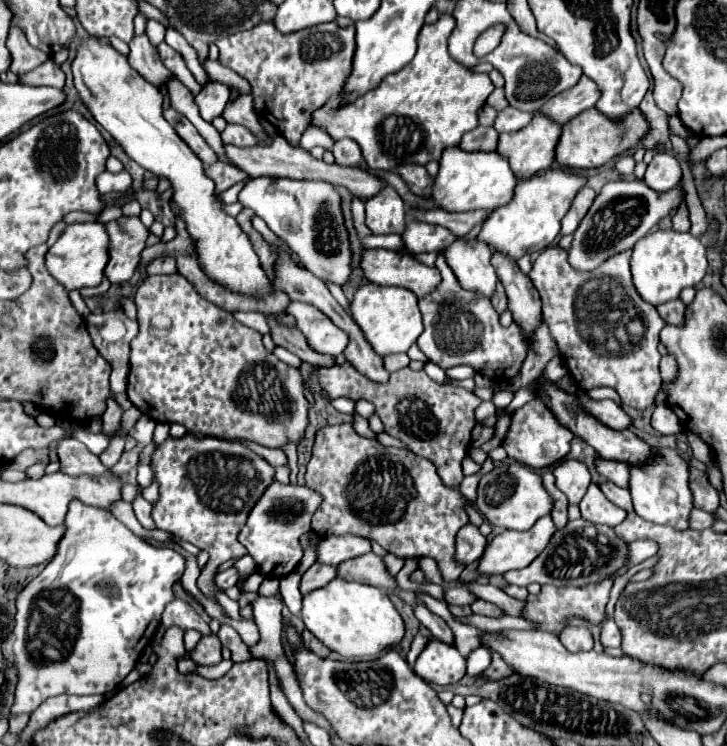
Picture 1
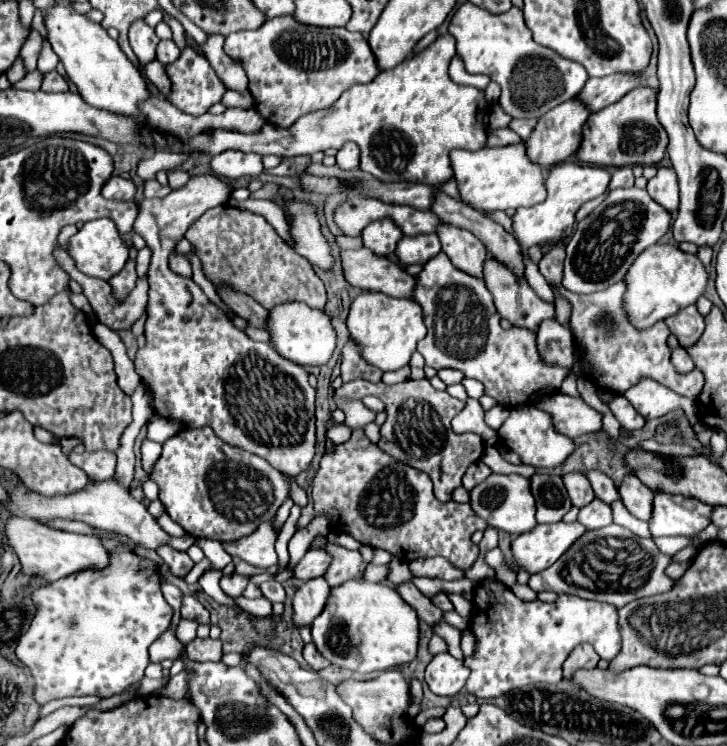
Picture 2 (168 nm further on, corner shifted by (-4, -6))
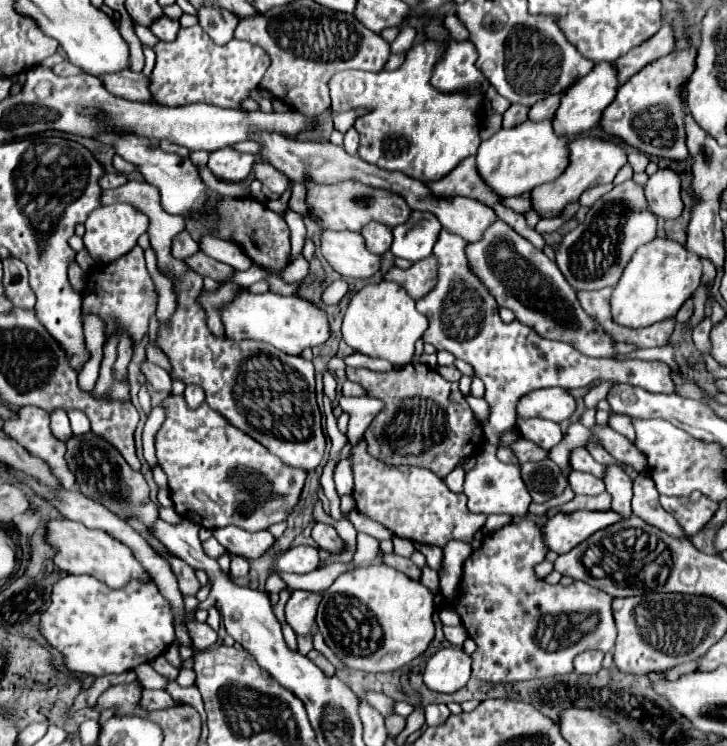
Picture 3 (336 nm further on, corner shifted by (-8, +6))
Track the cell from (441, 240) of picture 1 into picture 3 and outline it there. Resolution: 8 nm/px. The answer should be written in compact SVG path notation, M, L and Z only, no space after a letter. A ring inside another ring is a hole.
M412 210L408 222L392 228L394 242L390 252L410 262L424 260L432 254L432 248L438 240L440 230L442 230L442 224L434 214Z

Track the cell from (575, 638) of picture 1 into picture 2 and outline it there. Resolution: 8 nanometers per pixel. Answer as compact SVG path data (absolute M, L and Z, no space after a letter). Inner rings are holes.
M580 644L566 658L566 662L564 662L564 676L566 678L572 676L572 672L576 668L594 668L598 664L598 660L600 660L600 656L596 654L596 650L590 644Z

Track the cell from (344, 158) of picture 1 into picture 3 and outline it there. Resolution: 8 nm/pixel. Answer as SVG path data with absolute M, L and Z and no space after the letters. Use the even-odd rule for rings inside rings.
M350 128L344 136L344 150L348 154L358 154L358 132L356 128Z

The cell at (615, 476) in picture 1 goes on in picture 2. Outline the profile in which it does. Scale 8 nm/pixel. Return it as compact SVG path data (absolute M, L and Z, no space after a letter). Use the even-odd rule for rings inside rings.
M626 474L620 488L618 488L624 506L628 508L630 514L634 514L636 518L648 522L648 516L652 512L652 496L654 492L644 486L634 474Z

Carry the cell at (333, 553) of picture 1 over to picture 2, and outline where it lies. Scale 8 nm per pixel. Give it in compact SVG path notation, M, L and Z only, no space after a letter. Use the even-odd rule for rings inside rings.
M318 546L306 552L306 556L300 560L300 564L294 568L294 576L300 580L310 580L316 576L324 576L328 564L330 564L332 556L326 548Z

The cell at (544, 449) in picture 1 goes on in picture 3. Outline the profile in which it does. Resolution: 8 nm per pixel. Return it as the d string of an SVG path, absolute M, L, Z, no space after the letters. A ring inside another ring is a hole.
M528 418L518 420L516 428L522 432L522 436L534 444L538 444L544 450L554 448L562 440L562 430L556 422L542 420L542 418Z

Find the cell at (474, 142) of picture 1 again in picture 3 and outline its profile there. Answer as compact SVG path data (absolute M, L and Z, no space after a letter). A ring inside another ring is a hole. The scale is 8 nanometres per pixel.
M512 104L506 112L504 112L504 122L502 122L502 128L512 128L524 120L528 120L528 106L518 106L518 104Z

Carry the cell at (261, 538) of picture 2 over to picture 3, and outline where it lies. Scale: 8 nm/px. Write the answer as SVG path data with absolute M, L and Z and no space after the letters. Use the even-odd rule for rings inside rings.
M236 526L214 530L214 538L232 556L244 556L244 558L250 558L250 560L260 558L274 544L274 536L268 534L268 530L246 532L246 530L236 528Z

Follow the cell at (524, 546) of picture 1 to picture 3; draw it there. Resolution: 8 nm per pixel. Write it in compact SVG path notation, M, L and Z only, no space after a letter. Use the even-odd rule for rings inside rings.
M576 510L570 514L556 514L544 526L544 536L548 540L550 550L564 554L584 542L594 532L608 528L620 522L622 516L614 510L606 512L590 512L590 510Z

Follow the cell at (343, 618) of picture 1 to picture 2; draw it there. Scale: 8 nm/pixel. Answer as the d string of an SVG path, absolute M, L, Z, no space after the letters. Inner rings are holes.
M350 580L330 590L328 602L312 622L312 640L332 664L358 672L388 670L414 660L418 650L416 610L388 584Z

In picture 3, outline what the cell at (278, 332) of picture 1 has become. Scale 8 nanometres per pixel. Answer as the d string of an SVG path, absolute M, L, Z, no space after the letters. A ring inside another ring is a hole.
M198 250L198 252L192 254L192 256L188 256L188 258L184 260L184 264L186 264L190 270L194 270L196 274L200 274L200 276L210 276L210 278L214 278L214 280L218 280L218 282L224 282L226 278L230 278L230 276L234 274L234 270L232 270L228 264L222 264L222 262L218 262L218 260L210 258L210 256L206 256L202 250Z

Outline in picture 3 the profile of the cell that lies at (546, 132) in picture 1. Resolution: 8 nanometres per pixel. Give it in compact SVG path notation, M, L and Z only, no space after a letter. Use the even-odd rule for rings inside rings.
M596 62L596 66L592 68L590 74L582 76L576 84L572 84L572 88L568 88L562 94L562 104L554 116L556 132L566 134L566 136L578 136L578 134L590 132L598 124L598 120L600 120L602 112L608 108L608 104L612 104L612 100L616 98L618 86L620 86L620 82L618 82L618 74L616 74L616 66L612 62Z

